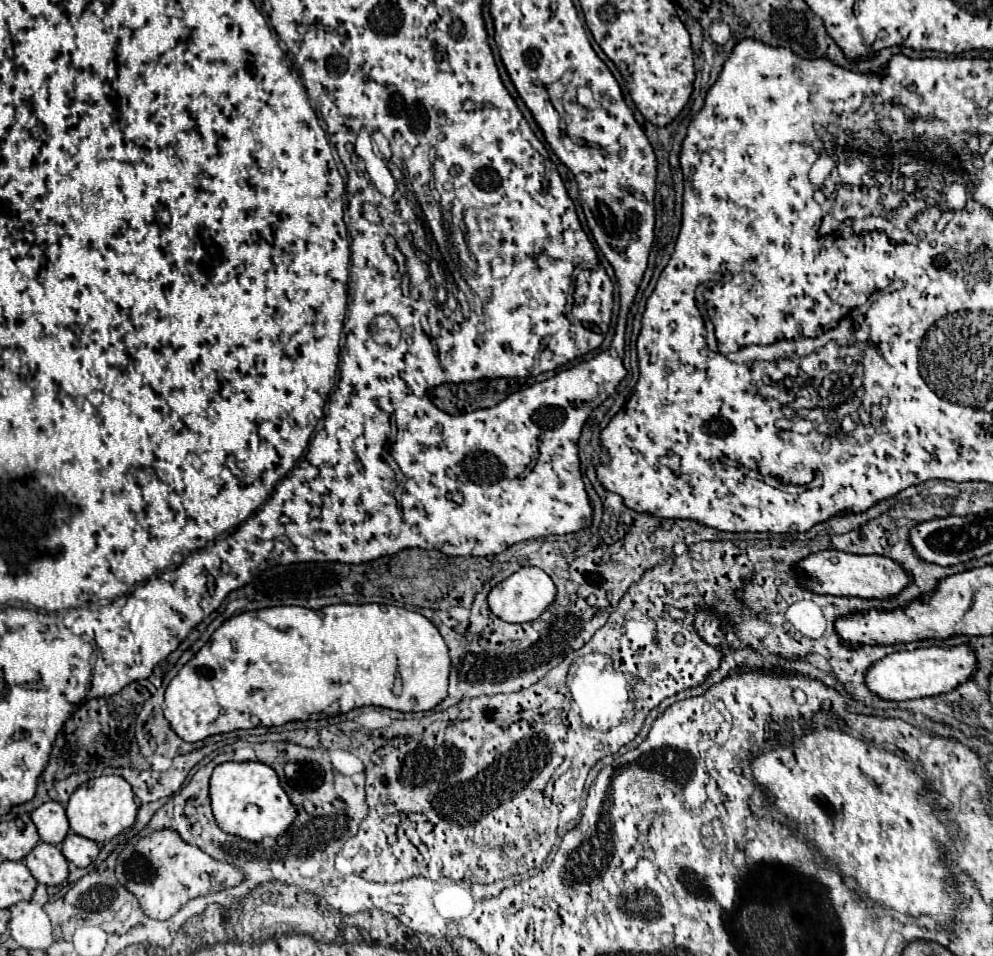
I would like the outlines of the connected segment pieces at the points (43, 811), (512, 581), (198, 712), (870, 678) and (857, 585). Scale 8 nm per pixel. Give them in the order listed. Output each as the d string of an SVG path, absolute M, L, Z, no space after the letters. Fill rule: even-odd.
M47 802L31 812L31 820L37 826L39 838L47 844L61 844L69 832L69 822L65 816L65 808L59 802Z
M523 566L519 568L515 574L511 574L509 578L505 578L503 582L499 582L487 596L489 602L489 610L505 620L505 622L531 622L535 618L539 618L545 608L555 600L555 584L553 580L535 566Z
M335 604L325 606L321 610L309 610L301 606L279 606L279 608L265 608L257 612L245 612L239 616L233 616L231 620L223 622L221 628L215 630L211 640L179 670L179 674L171 680L171 684L165 690L165 718L171 724L173 732L179 734L185 742L201 742L215 734L225 734L241 728L251 728L251 718L259 724L271 728L271 726L283 726L287 722L303 722L303 720L323 720L329 718L329 712L333 706L339 708L341 714L351 712L353 708L361 706L379 706L389 708L397 712L425 712L433 710L443 698L447 698L447 682L449 682L449 650L443 642L439 630L419 612L411 612L397 606L385 606L385 604Z
M959 644L951 648L943 646L929 646L929 648L917 648L917 650L905 650L895 652L891 656L885 656L879 660L873 668L867 672L867 686L887 700L911 700L911 698L927 698L927 696L941 696L969 678L973 678L977 672L977 658L975 650L971 650L969 644Z
M825 550L811 554L809 558L801 560L797 568L803 576L803 584L817 592L817 594L831 594L831 596L857 596L857 598L877 598L877 600L891 600L907 588L911 582L911 574L899 566L899 562L887 556L857 556L839 550Z

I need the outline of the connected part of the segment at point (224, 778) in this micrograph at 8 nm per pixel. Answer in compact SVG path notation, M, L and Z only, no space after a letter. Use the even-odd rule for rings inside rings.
M225 762L211 776L211 806L221 830L249 842L261 842L265 836L281 836L295 820L295 808L279 786L279 778L271 766L261 762Z

